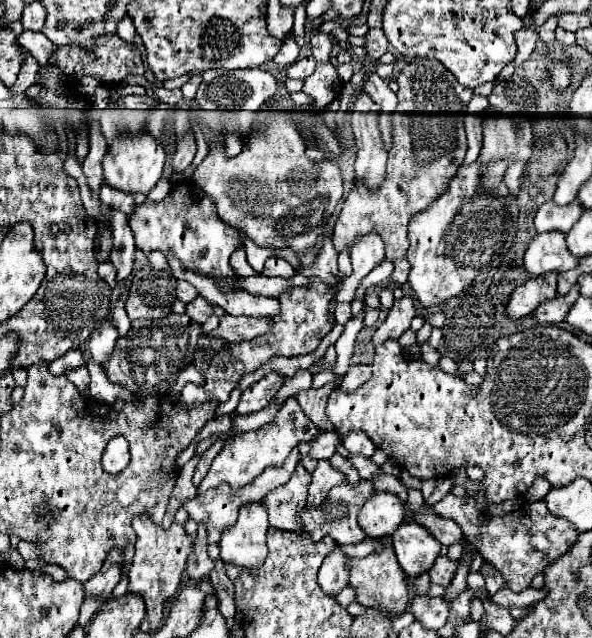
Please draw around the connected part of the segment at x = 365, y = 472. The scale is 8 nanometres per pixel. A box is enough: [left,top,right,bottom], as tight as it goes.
[346,456,380,478]

